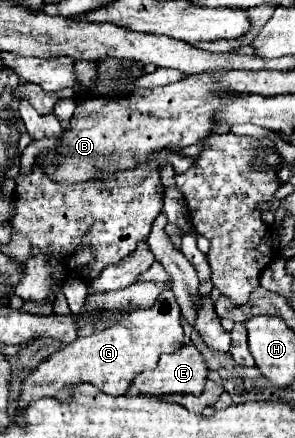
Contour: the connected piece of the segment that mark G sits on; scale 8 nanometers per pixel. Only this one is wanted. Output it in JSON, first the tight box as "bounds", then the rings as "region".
{"bounds":[17,288,183,412],"region":[[[167,288],[155,300],[153,308],[141,308],[121,318],[93,336],[77,338],[59,352],[43,360],[25,380],[17,398],[17,412],[25,410],[33,400],[39,398],[57,398],[65,402],[71,386],[93,384],[101,392],[111,396],[123,396],[129,392],[133,378],[139,372],[153,370],[161,354],[171,354],[183,346],[183,328],[181,328],[181,310],[173,292]]]}

